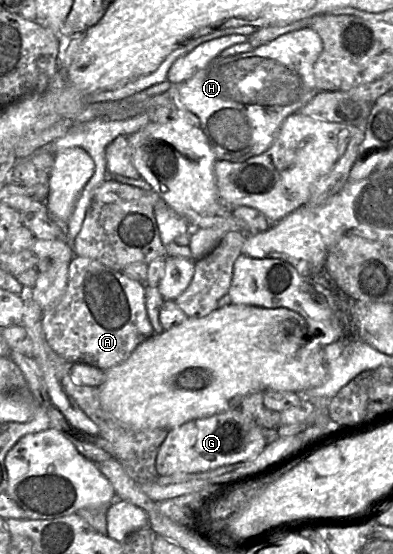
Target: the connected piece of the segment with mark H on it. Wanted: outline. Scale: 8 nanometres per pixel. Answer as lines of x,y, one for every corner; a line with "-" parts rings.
311,28
285,33
253,51
214,58
190,79
176,85
174,96
199,118
200,127
217,160
243,162
268,150
284,120
298,113
319,93
314,64
322,50
322,39

